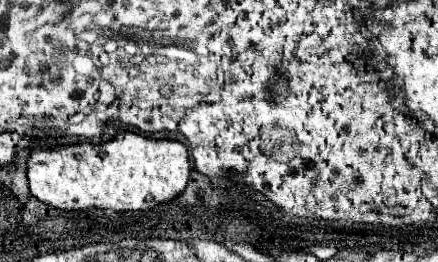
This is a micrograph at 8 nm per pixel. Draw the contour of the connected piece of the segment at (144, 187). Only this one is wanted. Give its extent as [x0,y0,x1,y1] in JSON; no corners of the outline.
[27,132,189,212]

